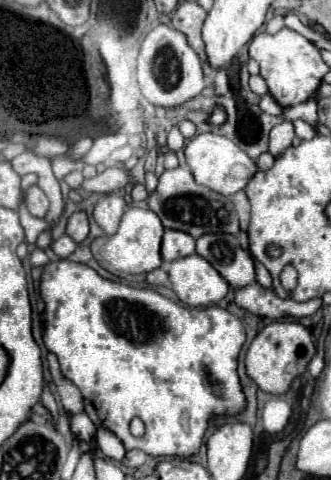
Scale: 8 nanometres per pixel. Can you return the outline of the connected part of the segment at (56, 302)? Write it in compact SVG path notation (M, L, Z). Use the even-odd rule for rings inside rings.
M58 259L58 261L50 261L48 265L42 267L42 277L40 277L40 297L44 299L44 313L42 313L42 339L44 345L50 353L54 353L58 357L60 369L62 369L62 377L66 377L68 381L72 381L84 399L84 413L88 413L88 417L92 419L92 423L98 429L108 429L112 431L126 449L142 449L144 453L152 455L152 457L192 457L198 453L204 433L210 425L212 417L218 415L238 415L246 409L246 395L242 391L236 367L238 367L238 353L242 349L242 343L246 341L246 331L240 323L240 319L236 315L232 315L230 311L222 309L222 307L186 307L186 305L178 305L172 299L166 299L164 295L152 291L152 289L134 289L128 285L122 285L118 281L110 281L100 277L92 267L88 267L86 263L76 263L70 259ZM132 417L140 417L146 425L146 433L142 437L132 437L128 431L130 419Z

